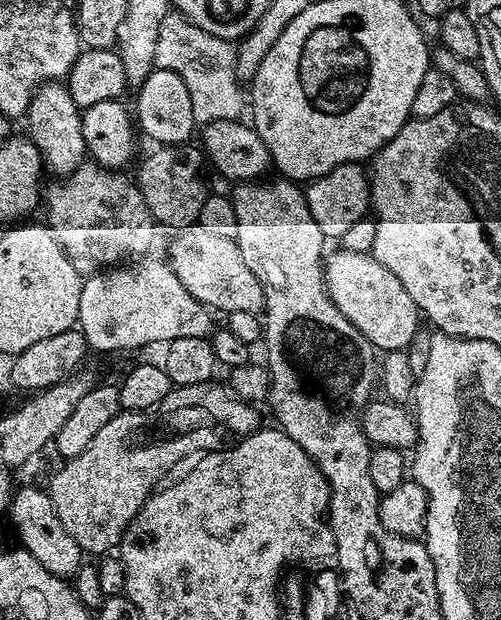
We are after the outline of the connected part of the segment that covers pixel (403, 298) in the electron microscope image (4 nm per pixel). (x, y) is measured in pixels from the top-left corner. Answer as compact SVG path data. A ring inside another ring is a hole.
M342 250L335 252L333 257L330 255L324 261L325 288L329 292L329 297L335 302L335 306L339 306L339 310L343 310L343 318L347 318L347 322L351 322L351 326L355 326L355 330L359 330L359 334L363 334L363 338L367 338L367 342L371 342L374 349L380 350L382 353L408 349L409 343L419 331L419 324L417 324L419 313L415 302L411 302L411 294L407 294L407 290L403 290L399 278L395 278L395 274L391 274L391 270L387 270L387 266L383 266L368 252L351 253Z

